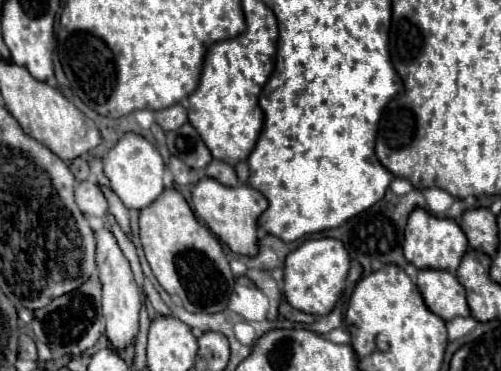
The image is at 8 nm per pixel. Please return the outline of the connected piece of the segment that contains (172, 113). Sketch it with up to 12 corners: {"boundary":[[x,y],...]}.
{"boundary":[[174,104],[154,112],[158,126],[168,132],[188,122],[186,108]]}

